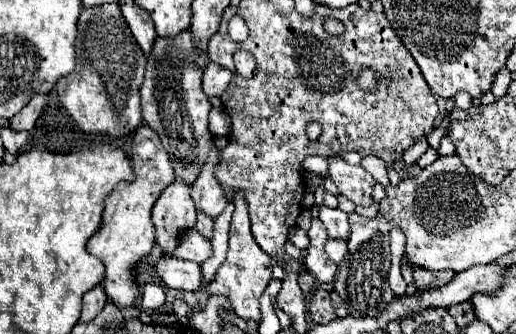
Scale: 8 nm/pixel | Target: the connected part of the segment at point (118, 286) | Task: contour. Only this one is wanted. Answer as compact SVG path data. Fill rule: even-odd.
M142 125L132 135L132 149L130 149L130 161L134 169L134 179L120 183L112 195L106 199L104 217L100 223L100 229L90 237L88 251L102 259L106 267L106 279L104 279L104 291L106 295L122 307L128 307L138 297L138 287L132 281L132 267L150 253L154 245L154 223L152 223L152 207L164 191L166 183L172 183L174 169L170 155L164 151L160 137L148 127Z

